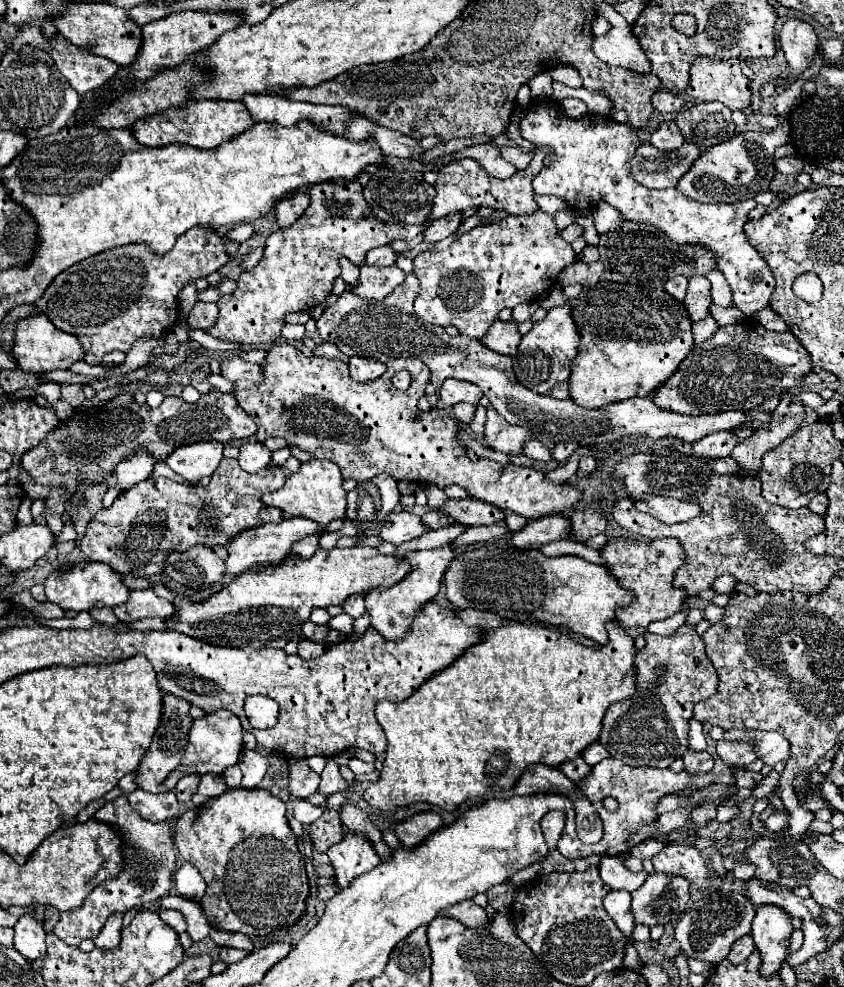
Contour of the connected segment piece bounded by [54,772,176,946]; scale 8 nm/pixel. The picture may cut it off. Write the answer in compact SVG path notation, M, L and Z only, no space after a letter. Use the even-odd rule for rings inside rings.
M130 772L128 776L124 776L118 782L118 788L122 790L122 794L116 800L106 802L94 814L96 820L120 828L120 832L126 840L126 848L124 848L126 864L116 880L108 880L108 882L96 886L92 896L88 896L88 900L84 900L84 906L80 906L72 912L60 912L60 922L54 926L54 934L70 946L78 946L82 940L96 938L98 932L104 928L106 918L112 912L128 912L132 908L140 908L148 902L154 902L154 900L166 896L172 888L172 872L176 868L176 854L174 854L174 846L172 846L170 824L166 821L146 822L144 818L136 816L136 812L130 808L128 794L138 788L136 776L138 776L136 772Z

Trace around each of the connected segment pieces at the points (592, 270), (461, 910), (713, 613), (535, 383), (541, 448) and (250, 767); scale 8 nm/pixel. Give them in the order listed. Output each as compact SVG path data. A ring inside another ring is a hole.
M578 260L576 264L564 268L564 272L560 272L558 276L558 282L562 286L570 286L570 284L582 284L582 286L594 286L600 276L604 274L604 262L602 260L596 260L592 264L588 262L582 262Z
M464 900L460 904L454 904L452 908L446 908L446 912L442 912L442 916L450 916L450 918L456 918L460 920L466 928L484 928L488 926L490 918L486 914L484 908L476 906L472 900Z
M710 604L710 606L704 608L704 618L708 622L716 624L716 622L720 622L724 618L724 608L722 606L716 606L716 604Z
M564 304L560 308L548 310L546 318L542 322L536 322L534 328L522 336L522 342L518 346L520 352L514 356L516 380L520 380L520 384L534 390L536 394L550 394L558 382L570 380L570 366L578 354L578 346L580 332L572 318L572 306Z
M532 439L524 446L524 454L534 460L549 462L552 460L551 452L540 441Z
M244 750L240 760L238 760L238 766L244 772L242 788L248 788L248 790L256 788L268 770L266 758L260 756L256 750Z

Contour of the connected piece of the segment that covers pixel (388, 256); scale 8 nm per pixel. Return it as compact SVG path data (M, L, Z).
M380 246L372 248L364 260L366 266L392 266L396 262L396 252L392 246Z

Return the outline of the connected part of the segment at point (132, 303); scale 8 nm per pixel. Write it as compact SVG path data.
M192 228L182 234L174 248L164 256L152 256L148 248L140 248L140 244L128 244L128 248L112 248L112 252L102 252L100 256L92 256L68 268L68 272L60 272L56 280L52 280L50 288L36 302L36 308L48 316L48 320L62 332L72 336L88 336L92 340L92 348L88 352L88 364L100 364L102 356L112 350L128 352L138 338L144 336L162 336L176 320L176 298L178 292L190 282L210 272L218 270L228 262L228 254L224 252L224 240L216 234L216 230L208 228Z

